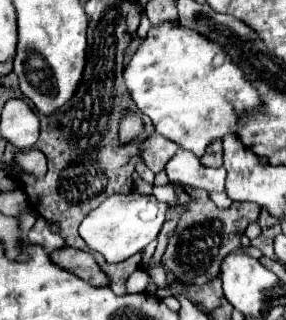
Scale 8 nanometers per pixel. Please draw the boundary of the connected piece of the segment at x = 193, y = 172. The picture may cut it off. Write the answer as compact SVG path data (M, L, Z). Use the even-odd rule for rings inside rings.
M177 150L165 164L165 174L171 184L203 188L207 192L225 190L225 168L205 168L189 150Z

